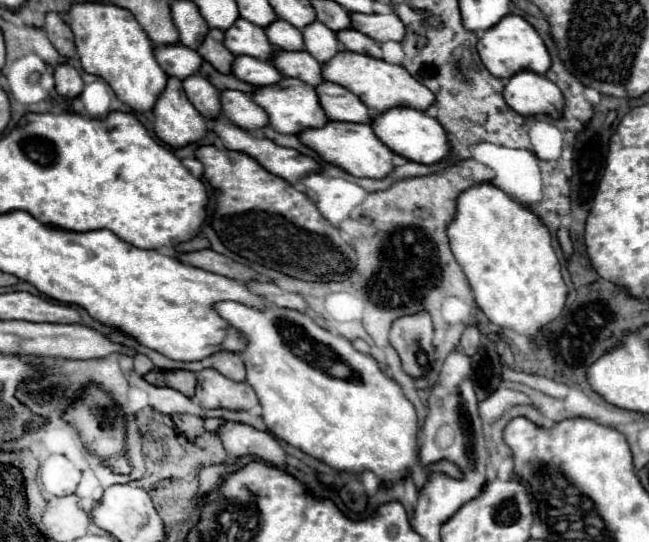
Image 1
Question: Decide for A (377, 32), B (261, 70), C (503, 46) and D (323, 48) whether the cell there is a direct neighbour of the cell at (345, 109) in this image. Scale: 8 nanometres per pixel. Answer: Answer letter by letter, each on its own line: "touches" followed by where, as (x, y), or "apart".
A: apart
B: apart
C: apart
D: apart

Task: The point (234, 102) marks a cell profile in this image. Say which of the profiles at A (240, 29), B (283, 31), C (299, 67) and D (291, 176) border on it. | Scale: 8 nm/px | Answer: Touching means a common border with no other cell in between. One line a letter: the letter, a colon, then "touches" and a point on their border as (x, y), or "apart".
A: apart
B: apart
C: apart
D: touches (239, 126)

